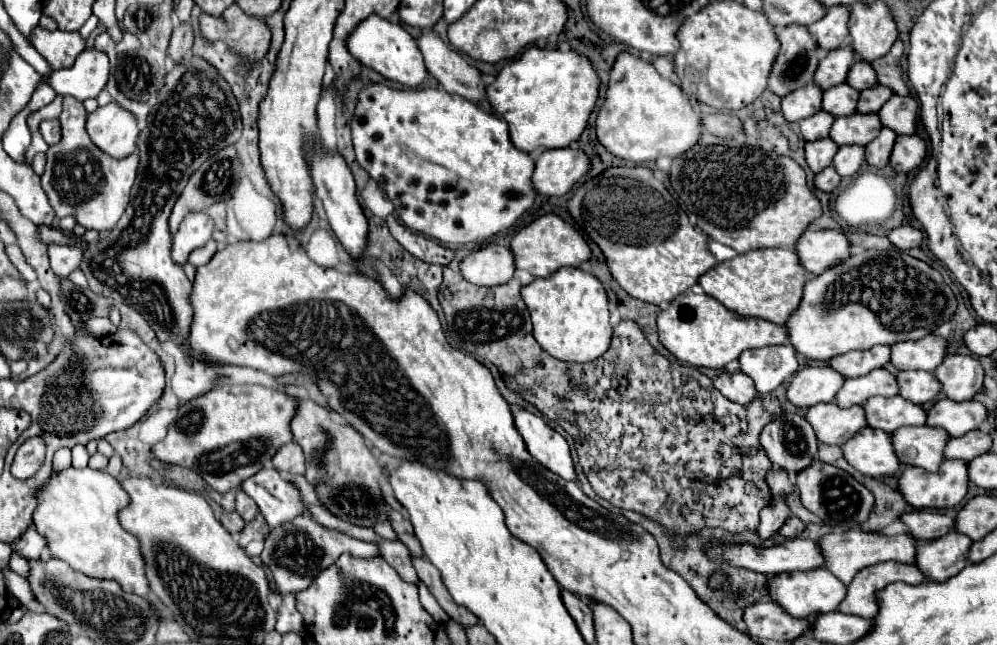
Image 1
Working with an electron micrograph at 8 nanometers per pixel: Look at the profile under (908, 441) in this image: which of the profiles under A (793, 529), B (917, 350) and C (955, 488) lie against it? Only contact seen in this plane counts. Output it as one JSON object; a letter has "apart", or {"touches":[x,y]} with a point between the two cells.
{"A":"apart","B":"apart","C":{"touches":[926,468]}}

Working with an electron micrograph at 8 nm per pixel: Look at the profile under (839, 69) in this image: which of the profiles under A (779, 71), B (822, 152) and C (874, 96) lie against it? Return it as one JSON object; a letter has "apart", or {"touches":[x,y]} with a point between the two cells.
{"A":{"touches":[816,68]},"B":"apart","C":"apart"}

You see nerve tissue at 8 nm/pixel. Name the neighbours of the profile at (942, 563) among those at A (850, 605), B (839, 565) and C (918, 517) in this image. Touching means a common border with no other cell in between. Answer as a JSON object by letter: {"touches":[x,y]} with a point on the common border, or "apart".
{"A":{"touches":[921,572]},"B":{"touches":[915,552]},"C":{"touches":[935,538]}}

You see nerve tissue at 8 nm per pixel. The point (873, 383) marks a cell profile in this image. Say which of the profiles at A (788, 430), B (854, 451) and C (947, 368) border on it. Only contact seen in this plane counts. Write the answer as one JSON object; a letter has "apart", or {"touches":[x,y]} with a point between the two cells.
{"A":"apart","B":"apart","C":"apart"}

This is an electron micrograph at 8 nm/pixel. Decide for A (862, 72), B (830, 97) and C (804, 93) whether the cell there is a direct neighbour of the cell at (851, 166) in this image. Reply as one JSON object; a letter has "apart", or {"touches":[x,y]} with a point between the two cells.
{"A":"apart","B":"apart","C":"apart"}

